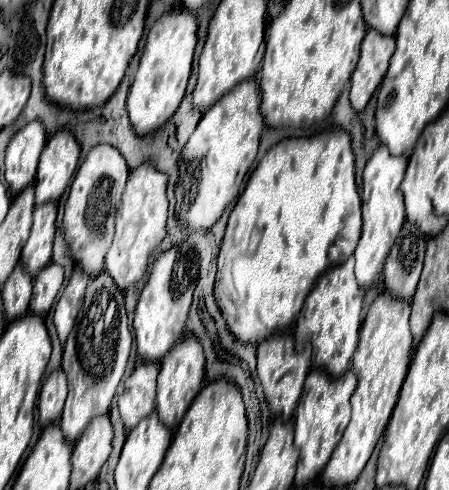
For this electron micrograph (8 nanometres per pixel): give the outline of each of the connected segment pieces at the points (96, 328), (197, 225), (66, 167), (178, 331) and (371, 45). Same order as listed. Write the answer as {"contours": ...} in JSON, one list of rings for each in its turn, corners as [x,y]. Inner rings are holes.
{"contours":[[[[100,273],[88,283],[84,305],[64,345],[62,369],[68,375],[68,397],[60,417],[60,427],[66,441],[74,443],[82,435],[90,419],[108,413],[116,387],[124,375],[130,345],[132,335],[128,331],[124,295],[116,287],[112,277],[108,277],[108,273]]],[[[252,77],[238,83],[220,103],[214,103],[200,119],[196,131],[190,135],[184,151],[182,165],[184,175],[178,177],[176,185],[176,215],[190,229],[210,229],[222,215],[224,207],[230,205],[242,185],[244,175],[256,159],[260,133],[264,119],[260,119],[260,87]]],[[[60,129],[44,145],[36,175],[36,205],[58,201],[78,167],[80,145],[76,137]]],[[[176,247],[156,255],[156,259],[152,261],[152,265],[148,269],[148,281],[138,297],[138,303],[136,303],[134,335],[136,335],[138,355],[144,361],[160,361],[172,349],[172,345],[180,341],[180,337],[184,333],[186,317],[190,311],[190,303],[192,303],[194,283],[182,295],[174,297],[174,293],[170,291],[170,281],[172,281],[172,265],[174,265],[176,257],[178,257]]],[[[368,29],[362,41],[356,71],[352,73],[350,79],[350,103],[356,111],[362,111],[366,107],[372,93],[380,85],[382,77],[386,75],[392,53],[394,53],[394,37],[382,35],[376,29]]]]}

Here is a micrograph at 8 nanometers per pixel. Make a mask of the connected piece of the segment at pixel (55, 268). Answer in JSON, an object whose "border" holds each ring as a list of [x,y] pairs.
{"border":[[[50,263],[48,267],[44,267],[44,271],[40,271],[40,275],[36,275],[34,279],[34,289],[32,289],[32,313],[38,315],[46,315],[62,287],[64,281],[64,269],[58,263]]]}

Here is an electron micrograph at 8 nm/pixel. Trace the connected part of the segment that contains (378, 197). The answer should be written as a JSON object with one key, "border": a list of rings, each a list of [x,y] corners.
{"border":[[[384,143],[378,145],[378,149],[372,153],[372,157],[366,161],[364,173],[362,173],[362,237],[358,241],[358,247],[354,251],[354,277],[360,283],[360,287],[372,287],[382,279],[382,267],[384,259],[394,245],[400,227],[404,223],[404,203],[400,193],[400,183],[406,171],[406,157],[392,157]]]}

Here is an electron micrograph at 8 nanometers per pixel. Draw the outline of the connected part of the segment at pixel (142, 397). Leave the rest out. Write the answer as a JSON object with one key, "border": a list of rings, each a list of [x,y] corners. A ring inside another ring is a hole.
{"border":[[[136,363],[130,377],[124,381],[124,393],[118,399],[120,417],[124,427],[130,431],[136,423],[148,417],[154,409],[156,399],[156,375],[158,363]]]}

